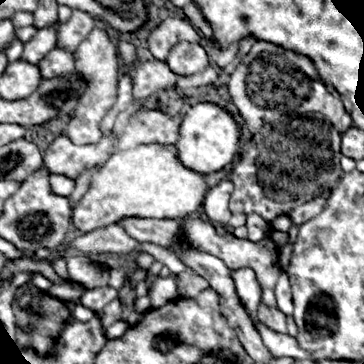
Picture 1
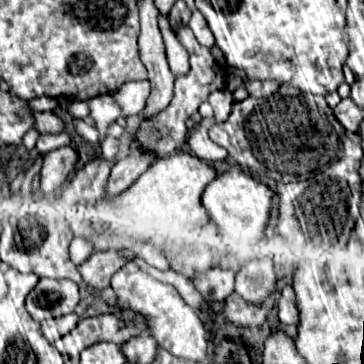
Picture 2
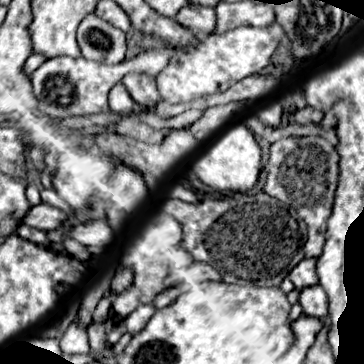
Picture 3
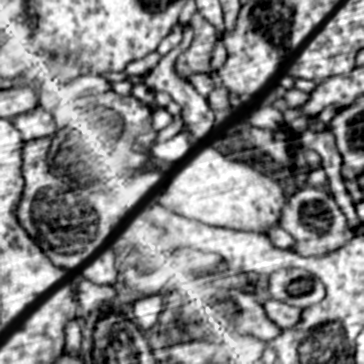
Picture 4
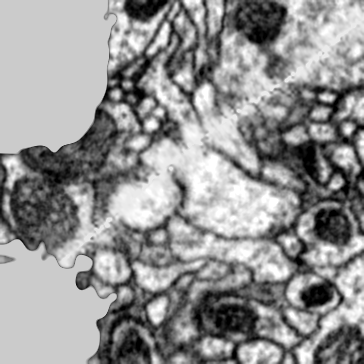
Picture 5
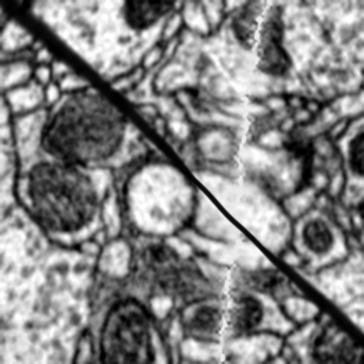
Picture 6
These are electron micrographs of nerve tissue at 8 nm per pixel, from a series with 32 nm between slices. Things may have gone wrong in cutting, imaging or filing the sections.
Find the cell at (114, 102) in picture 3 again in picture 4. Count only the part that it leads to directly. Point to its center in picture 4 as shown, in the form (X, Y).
(283, 239)

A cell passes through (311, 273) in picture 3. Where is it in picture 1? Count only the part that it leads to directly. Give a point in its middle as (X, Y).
(354, 142)

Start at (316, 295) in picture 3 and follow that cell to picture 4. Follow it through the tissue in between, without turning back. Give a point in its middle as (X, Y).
(8, 104)

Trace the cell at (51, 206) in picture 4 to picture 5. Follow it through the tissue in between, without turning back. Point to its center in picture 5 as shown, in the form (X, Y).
(49, 216)

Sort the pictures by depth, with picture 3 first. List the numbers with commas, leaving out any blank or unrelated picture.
3, 2, 1, 5, 4, 6

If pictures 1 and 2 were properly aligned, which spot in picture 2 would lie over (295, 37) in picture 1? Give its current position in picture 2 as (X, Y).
(363, 235)

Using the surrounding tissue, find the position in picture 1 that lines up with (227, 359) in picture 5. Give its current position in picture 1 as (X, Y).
(42, 58)

